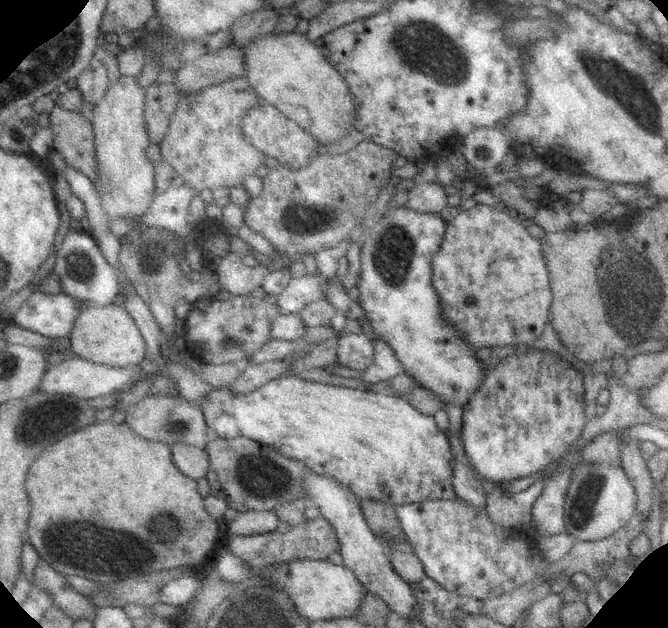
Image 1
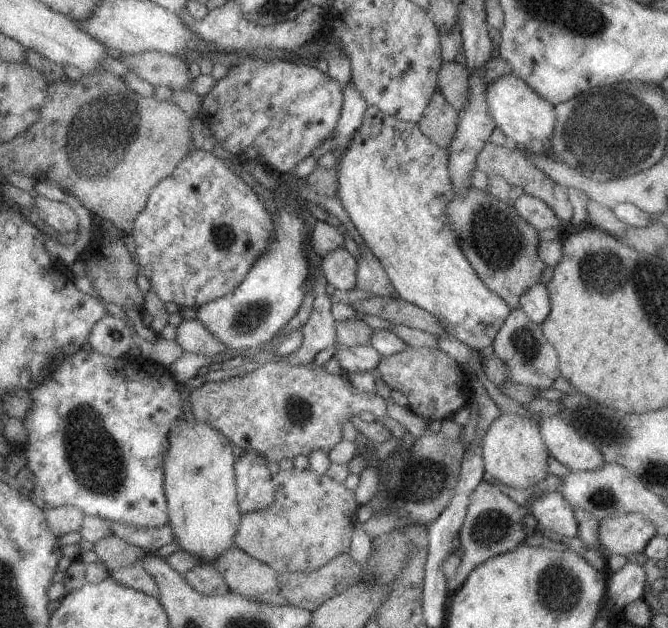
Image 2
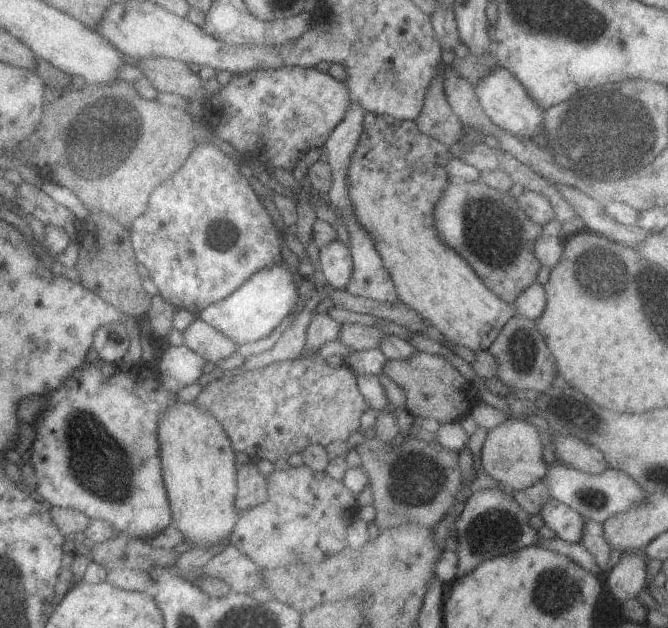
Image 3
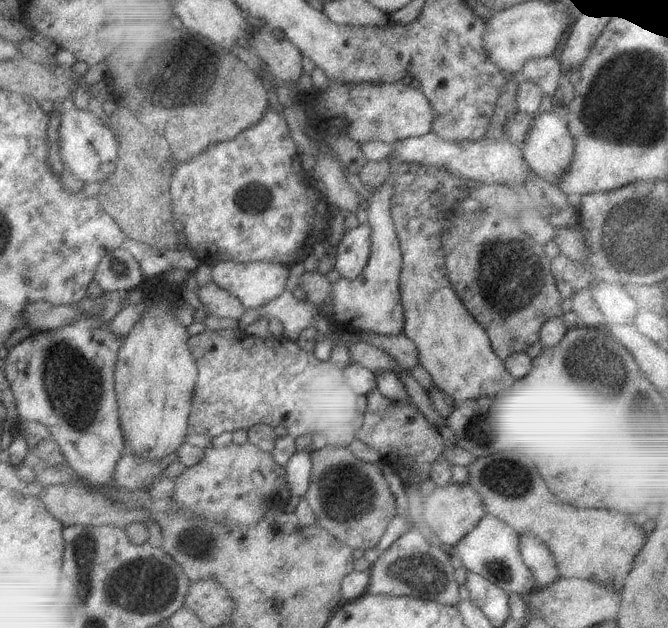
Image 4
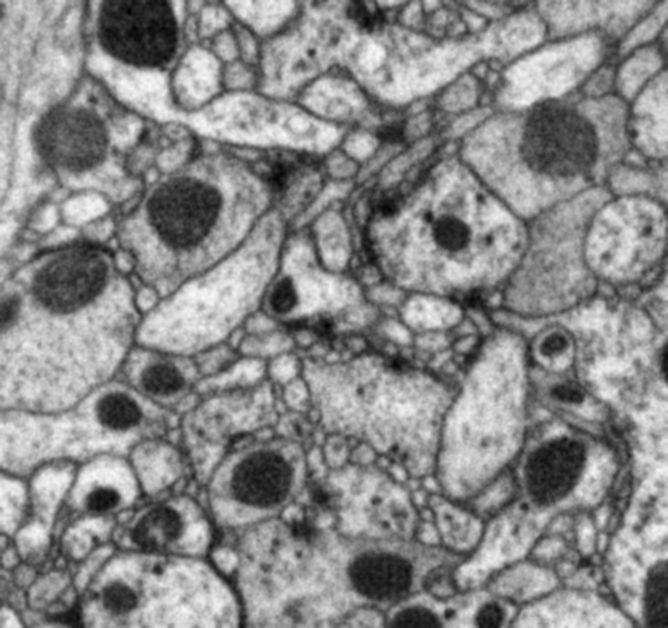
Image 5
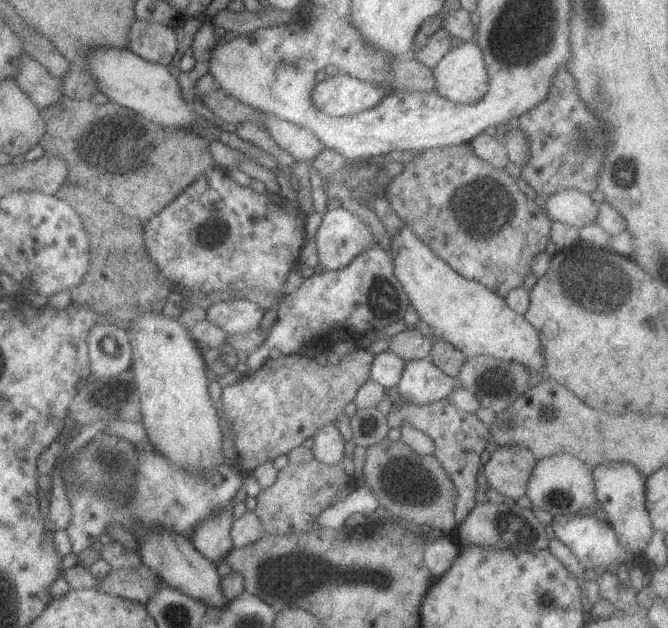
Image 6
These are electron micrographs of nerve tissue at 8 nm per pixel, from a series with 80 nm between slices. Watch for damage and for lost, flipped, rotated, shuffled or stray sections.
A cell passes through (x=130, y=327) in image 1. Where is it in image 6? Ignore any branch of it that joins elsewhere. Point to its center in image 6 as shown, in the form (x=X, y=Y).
(x=508, y=470)

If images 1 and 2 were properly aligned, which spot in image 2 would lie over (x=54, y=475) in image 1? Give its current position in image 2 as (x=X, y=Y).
(x=649, y=386)

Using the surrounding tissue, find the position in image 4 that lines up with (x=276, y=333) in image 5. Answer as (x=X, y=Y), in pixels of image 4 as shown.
(x=381, y=351)

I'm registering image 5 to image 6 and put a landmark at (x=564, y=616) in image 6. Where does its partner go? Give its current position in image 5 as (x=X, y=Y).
(x=103, y=616)

